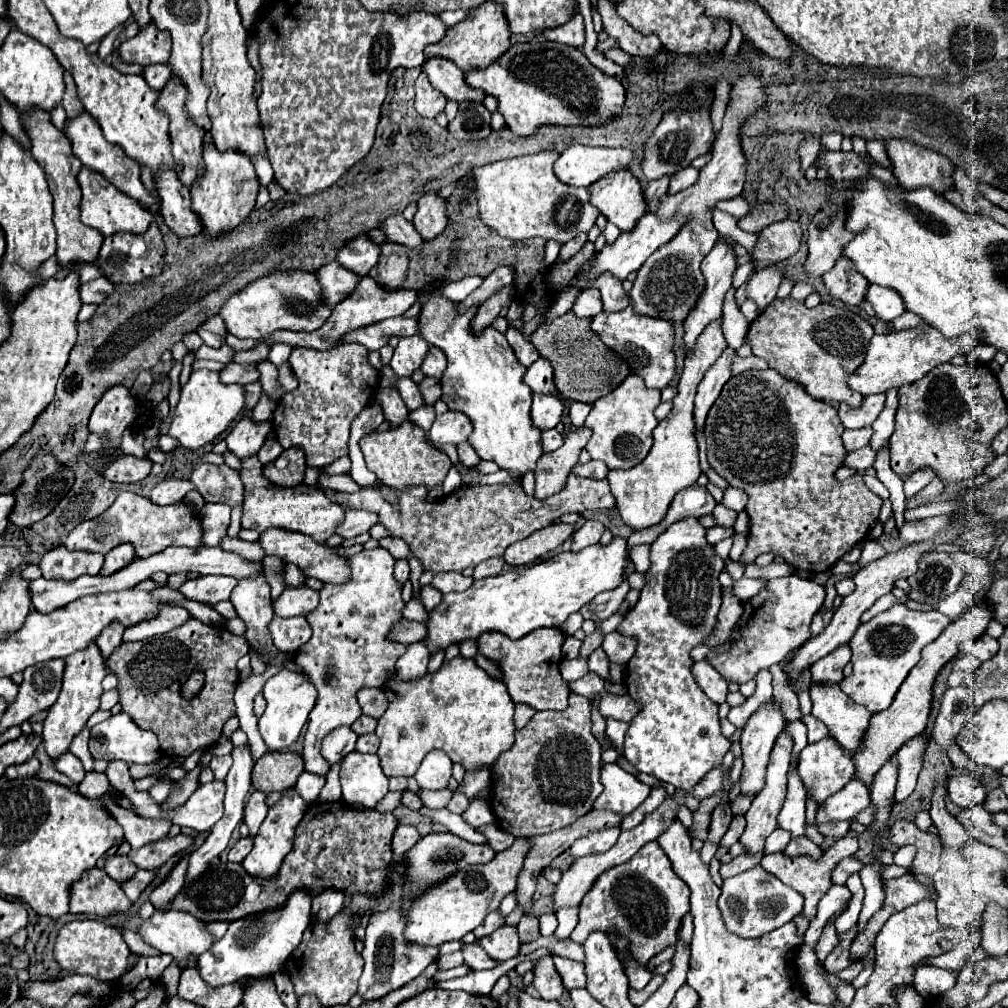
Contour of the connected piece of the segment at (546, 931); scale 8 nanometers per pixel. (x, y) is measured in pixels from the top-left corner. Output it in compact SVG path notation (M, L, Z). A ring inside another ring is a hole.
M543 914L543 916L539 916L539 926L541 926L541 934L543 936L553 936L553 932L555 932L555 928L557 928L557 918L555 918L555 914Z

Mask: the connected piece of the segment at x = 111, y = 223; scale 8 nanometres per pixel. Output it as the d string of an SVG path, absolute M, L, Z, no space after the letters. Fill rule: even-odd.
M81 168L79 176L79 186L83 190L83 200L81 200L81 220L85 226L91 226L95 230L99 230L103 236L113 236L117 232L131 232L131 234L145 234L149 224L153 222L153 214L151 210L143 208L135 198L123 194L121 190L117 190L111 182L105 180L103 174L91 170L91 168ZM91 180L97 180L101 184L99 192L91 192L89 184Z

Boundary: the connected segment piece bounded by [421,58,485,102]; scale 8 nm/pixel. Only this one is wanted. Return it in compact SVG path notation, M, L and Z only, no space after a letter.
M429 58L429 60L425 60L421 70L429 76L431 84L439 92L443 92L449 100L457 100L457 102L475 100L475 102L483 102L485 92L467 86L465 80L463 80L461 68L455 66L455 62L447 60L447 58Z

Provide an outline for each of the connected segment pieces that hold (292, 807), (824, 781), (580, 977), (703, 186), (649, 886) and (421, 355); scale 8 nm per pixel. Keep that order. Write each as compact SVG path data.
M289 788L283 792L283 796L279 798L279 802L275 802L269 808L267 818L263 820L257 836L255 836L255 844L253 850L247 854L247 858L241 862L243 868L253 874L253 876L261 876L261 878L269 878L273 874L277 874L283 858L287 856L287 852L293 848L293 838L295 838L295 828L299 826L303 812L307 810L305 800L301 798L301 794L295 788Z
M823 738L799 754L799 776L817 802L835 794L853 778L851 756L833 740Z
M553 956L555 968L563 980L563 984L567 986L567 990L571 988L581 988L585 986L585 974L583 974L583 962L575 962L569 958L561 958L561 956Z
M743 78L739 86L735 86L735 94L731 100L731 106L725 112L723 128L713 144L711 160L701 168L699 180L679 194L665 194L655 210L655 216L661 220L669 220L675 216L683 216L685 222L677 236L655 250L643 266L637 270L637 278L633 282L633 288L629 292L631 306L637 314L653 316L653 318L665 318L671 322L683 322L691 308L699 302L703 290L705 290L705 276L701 272L701 262L713 248L719 232L713 226L711 210L719 200L729 200L741 194L743 182L745 182L745 156L739 146L739 122L745 118L745 114L751 114L757 104L763 102L763 90L761 90L759 78Z
M649 842L631 860L603 872L593 882L591 890L579 904L579 924L571 932L571 940L581 944L591 930L603 930L603 932L617 930L631 940L631 952L635 954L635 958L647 964L655 954L677 942L677 930L681 926L681 918L689 912L689 894L691 892L687 890L687 884L673 872L667 854L661 852L661 846L657 842Z
M403 336L403 338L399 338L399 344L395 348L395 354L393 354L393 360L389 366L399 376L411 376L413 370L421 366L427 352L429 352L429 344L423 338Z

